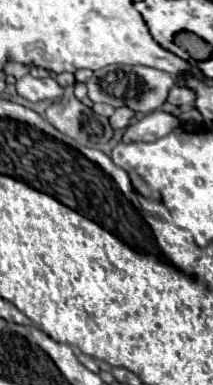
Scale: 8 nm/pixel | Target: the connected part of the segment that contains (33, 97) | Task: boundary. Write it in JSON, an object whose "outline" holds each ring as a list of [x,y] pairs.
{"outline":[[[24,75],[22,79],[16,81],[16,91],[18,95],[22,95],[24,99],[28,101],[54,101],[54,99],[60,99],[64,89],[56,83],[56,79],[52,77],[46,77],[46,79],[36,79],[32,75]]]}

